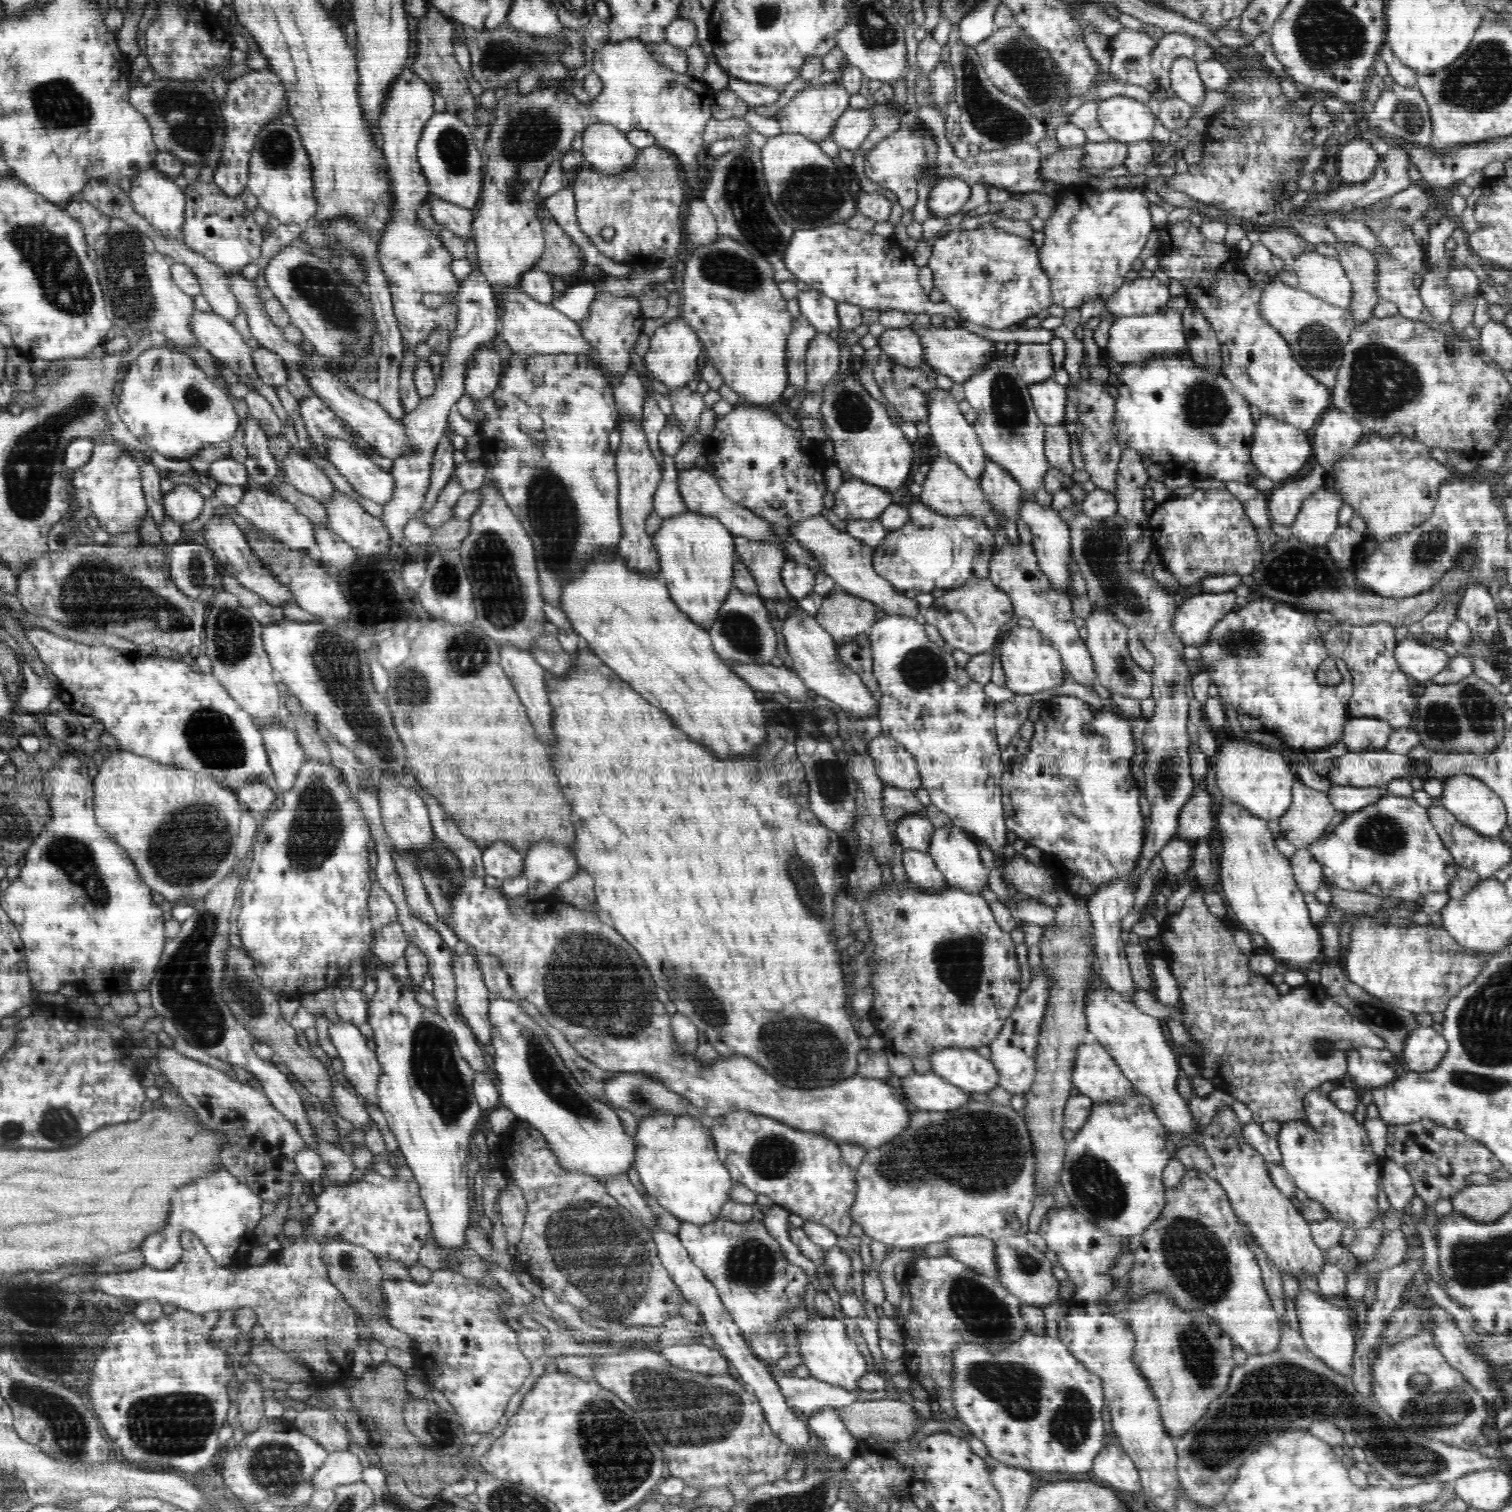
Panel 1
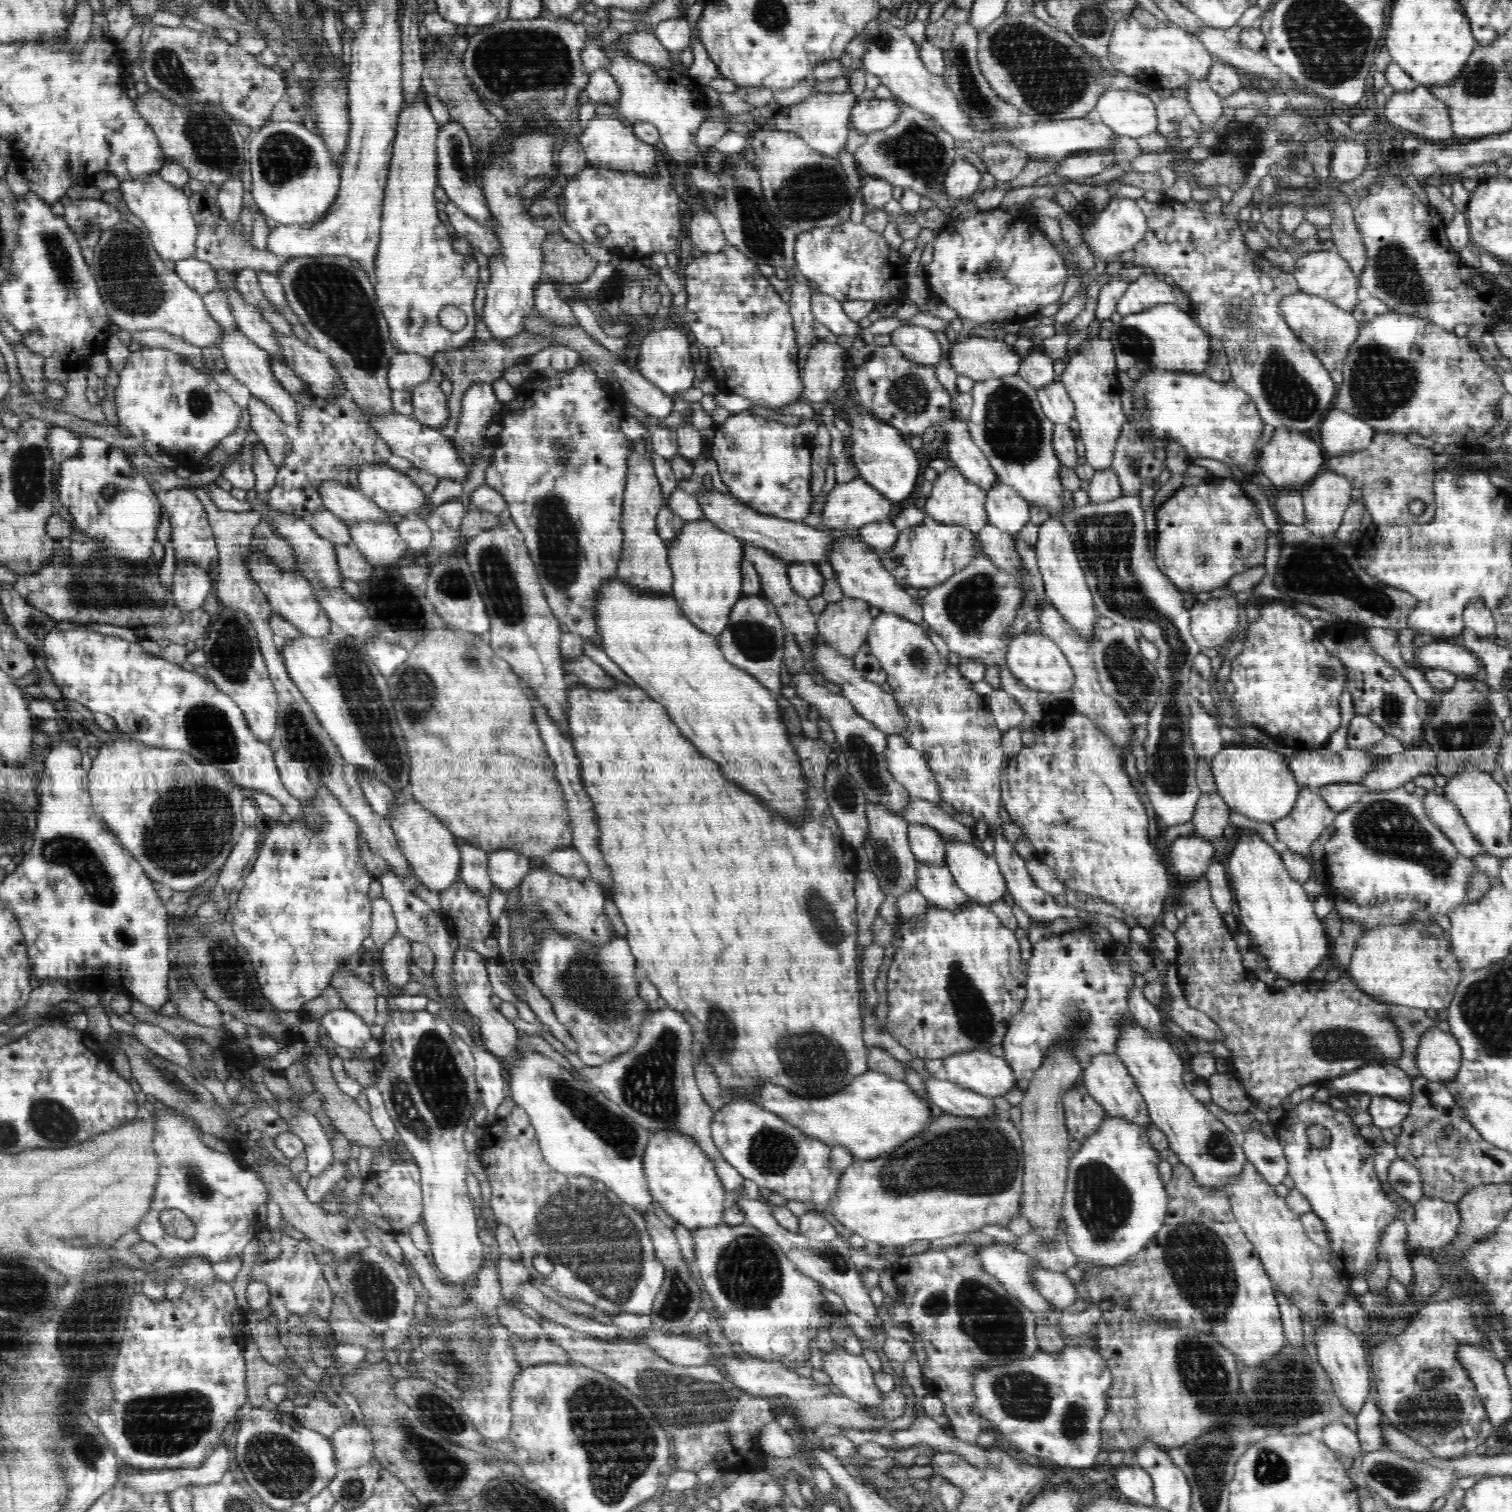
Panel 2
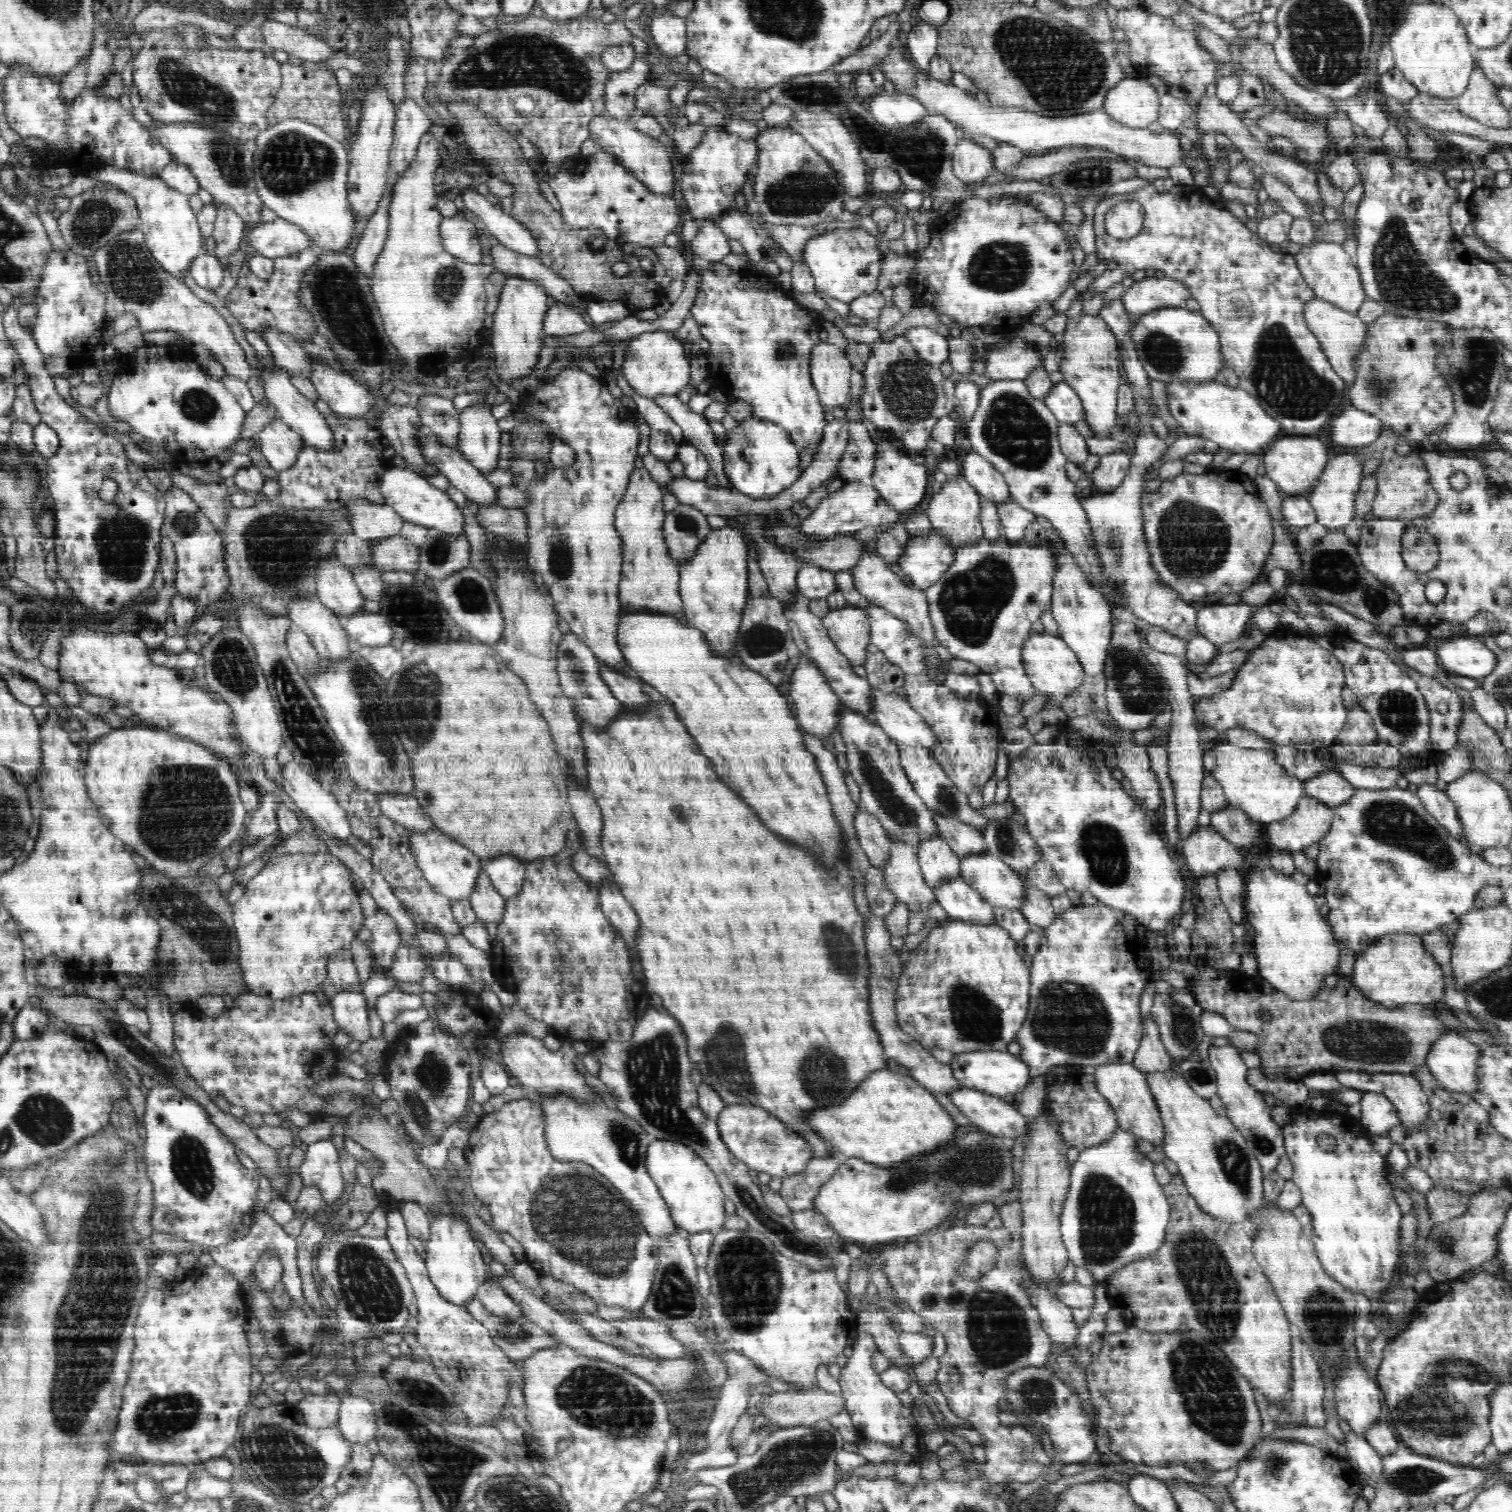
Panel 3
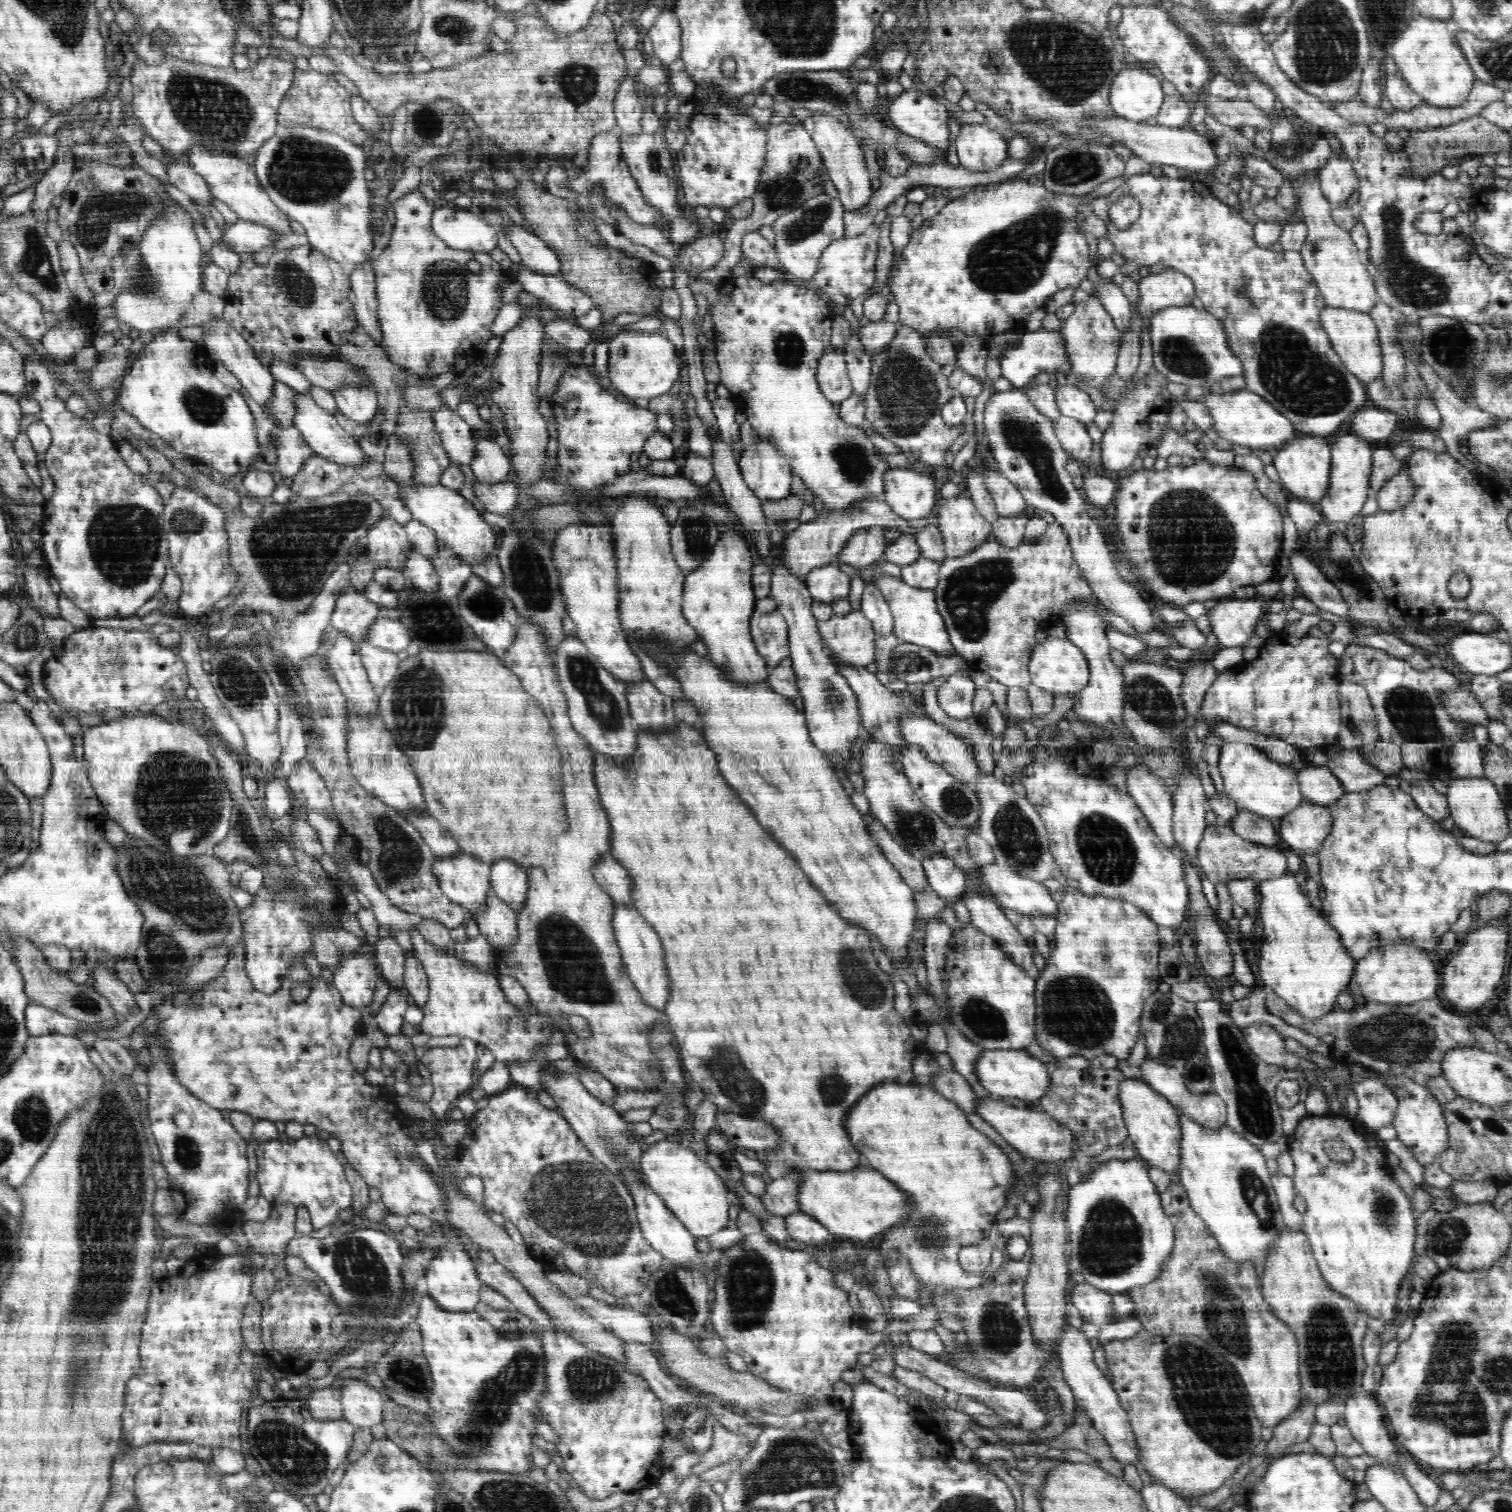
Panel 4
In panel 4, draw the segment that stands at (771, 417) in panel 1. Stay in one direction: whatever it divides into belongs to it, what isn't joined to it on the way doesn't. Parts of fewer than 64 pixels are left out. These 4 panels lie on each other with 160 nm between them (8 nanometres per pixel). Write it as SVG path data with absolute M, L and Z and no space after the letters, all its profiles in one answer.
M756 441L738 454L738 466L748 488L761 500L782 500L792 491L793 474L788 457L776 445Z

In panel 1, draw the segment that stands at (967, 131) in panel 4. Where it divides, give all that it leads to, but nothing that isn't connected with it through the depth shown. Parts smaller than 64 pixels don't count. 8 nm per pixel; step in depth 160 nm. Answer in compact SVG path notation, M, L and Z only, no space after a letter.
M942 178L936 182L930 193L928 208L932 217L948 220L960 212L971 199L971 184L960 178Z

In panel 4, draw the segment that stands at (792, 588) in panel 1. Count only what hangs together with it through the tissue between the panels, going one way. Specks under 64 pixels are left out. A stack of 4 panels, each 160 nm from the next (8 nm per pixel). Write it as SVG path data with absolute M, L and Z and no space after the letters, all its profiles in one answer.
M832 564L810 572L805 586L813 600L830 604L834 600L848 599L851 579L837 564Z

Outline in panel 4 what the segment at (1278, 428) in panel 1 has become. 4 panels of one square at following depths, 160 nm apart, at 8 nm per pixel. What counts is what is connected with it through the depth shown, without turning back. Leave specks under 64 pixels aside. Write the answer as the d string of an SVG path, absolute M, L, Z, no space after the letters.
M1295 438L1278 449L1273 465L1280 476L1281 486L1291 497L1315 505L1323 499L1329 487L1331 469L1331 445L1324 438Z

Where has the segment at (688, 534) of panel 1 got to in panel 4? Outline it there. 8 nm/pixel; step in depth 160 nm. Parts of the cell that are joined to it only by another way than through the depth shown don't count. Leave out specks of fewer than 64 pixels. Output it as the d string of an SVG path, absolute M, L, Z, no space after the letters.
M730 529L721 533L704 564L686 573L683 588L684 617L706 645L710 659L729 680L745 686L767 682L769 676L764 659L756 652L751 637L750 620L757 600L752 587L753 567L746 540L740 532Z

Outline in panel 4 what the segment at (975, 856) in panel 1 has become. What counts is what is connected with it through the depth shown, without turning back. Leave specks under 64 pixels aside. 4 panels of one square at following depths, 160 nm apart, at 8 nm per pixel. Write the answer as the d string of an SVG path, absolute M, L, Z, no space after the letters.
M998 861L981 866L981 880L1001 908L1018 911L1030 918L1057 913L1057 904L1040 881L1030 880Z

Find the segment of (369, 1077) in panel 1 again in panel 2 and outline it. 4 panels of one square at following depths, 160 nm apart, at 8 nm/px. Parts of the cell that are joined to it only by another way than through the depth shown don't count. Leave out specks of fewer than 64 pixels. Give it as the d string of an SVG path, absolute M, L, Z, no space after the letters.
M347 1008L327 1012L319 1022L323 1031L338 1047L348 1048L354 1053L361 1051L368 1040L373 1038L370 1025Z

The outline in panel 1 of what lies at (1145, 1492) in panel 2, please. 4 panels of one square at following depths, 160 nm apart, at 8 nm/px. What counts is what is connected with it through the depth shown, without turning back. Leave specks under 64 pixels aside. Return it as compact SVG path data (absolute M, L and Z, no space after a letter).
M1106 1443L1092 1463L1092 1472L1106 1480L1110 1488L1128 1493L1142 1492L1138 1469L1121 1446Z

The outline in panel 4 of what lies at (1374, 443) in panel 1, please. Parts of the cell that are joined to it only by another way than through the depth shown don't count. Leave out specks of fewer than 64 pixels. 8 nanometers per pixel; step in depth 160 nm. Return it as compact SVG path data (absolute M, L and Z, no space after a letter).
M1404 468L1391 476L1377 492L1378 510L1394 511L1406 508L1406 504L1412 500L1412 494L1414 494L1414 486Z

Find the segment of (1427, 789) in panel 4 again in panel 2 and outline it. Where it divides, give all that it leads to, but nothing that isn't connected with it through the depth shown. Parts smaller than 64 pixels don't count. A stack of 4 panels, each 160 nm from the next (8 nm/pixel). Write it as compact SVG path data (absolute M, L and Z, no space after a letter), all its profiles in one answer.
M1426 790L1423 803L1428 819L1454 843L1460 854L1474 861L1477 854L1485 852L1484 847L1472 835L1458 807L1444 794L1438 795L1434 791Z

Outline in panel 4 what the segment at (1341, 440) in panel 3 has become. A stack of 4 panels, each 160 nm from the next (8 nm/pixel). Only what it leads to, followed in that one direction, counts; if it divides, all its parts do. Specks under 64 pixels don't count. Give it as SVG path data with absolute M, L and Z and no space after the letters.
M1364 406L1350 417L1350 420L1352 420L1350 432L1376 444L1392 434L1398 419L1400 418L1389 410Z

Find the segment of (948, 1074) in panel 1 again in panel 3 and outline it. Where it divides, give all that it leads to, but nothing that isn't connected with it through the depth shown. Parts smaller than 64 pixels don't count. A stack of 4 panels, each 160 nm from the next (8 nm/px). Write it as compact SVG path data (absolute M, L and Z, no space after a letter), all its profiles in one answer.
M993 1048L955 1056L949 1066L952 1067L953 1075L960 1081L962 1087L976 1089L996 1097L1004 1098L1022 1093L1032 1082L1028 1065L1020 1060L1020 1056L1013 1056L1008 1051L996 1051Z

